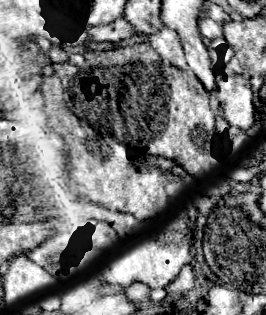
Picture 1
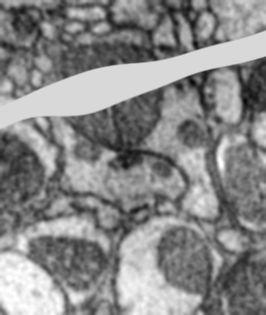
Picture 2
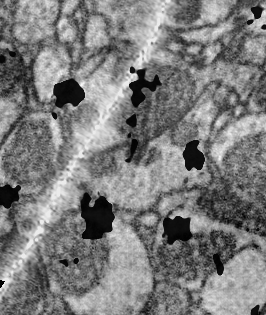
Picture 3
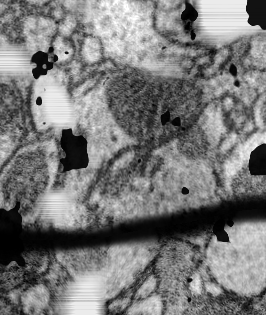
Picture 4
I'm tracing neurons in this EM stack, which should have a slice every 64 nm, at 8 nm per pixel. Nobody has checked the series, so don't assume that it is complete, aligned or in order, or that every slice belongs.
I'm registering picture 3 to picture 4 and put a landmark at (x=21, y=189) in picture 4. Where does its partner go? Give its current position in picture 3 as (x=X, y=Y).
(x=25, y=160)

